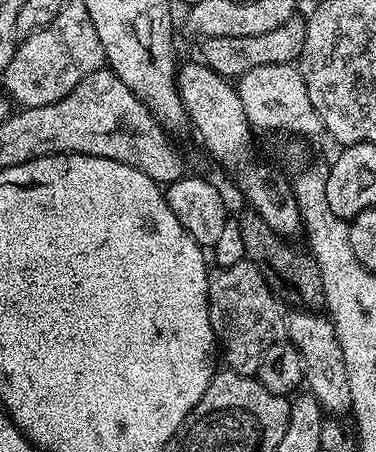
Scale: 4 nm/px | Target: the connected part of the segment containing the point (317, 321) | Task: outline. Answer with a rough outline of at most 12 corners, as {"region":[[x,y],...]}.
{"region":[[292,310],[286,342],[324,412],[351,409],[349,373],[330,318]]}

